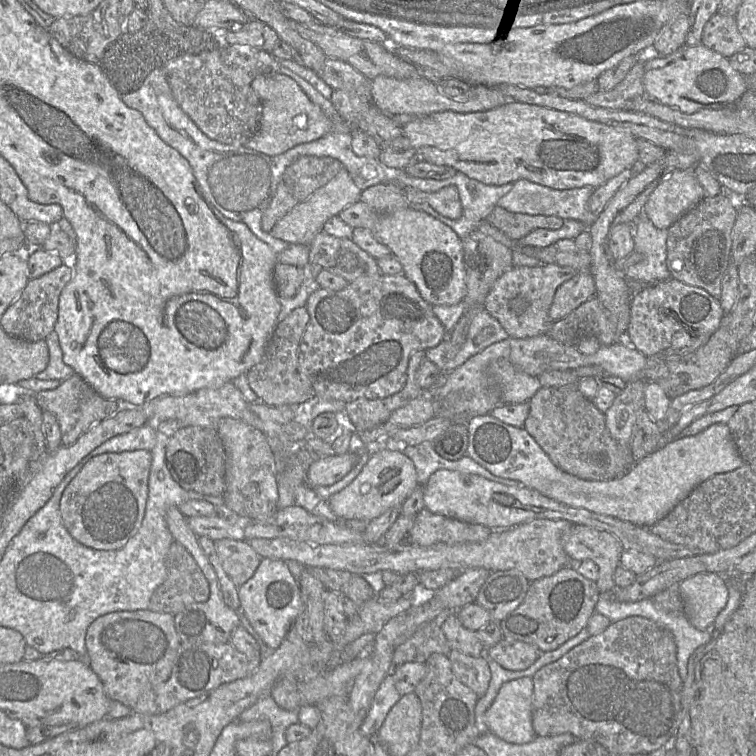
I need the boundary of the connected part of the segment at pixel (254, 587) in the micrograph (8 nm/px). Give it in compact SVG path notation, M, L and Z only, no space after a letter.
M262 558L253 576L239 587L243 613L269 649L277 649L286 638L302 609L299 581L281 559Z

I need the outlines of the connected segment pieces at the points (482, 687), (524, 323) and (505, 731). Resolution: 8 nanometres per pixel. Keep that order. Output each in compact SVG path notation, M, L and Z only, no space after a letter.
M452 649L448 655L455 677L480 698L487 692L491 671L486 656L472 657Z
M557 264L513 266L494 282L482 306L499 321L510 337L524 339L545 335L553 324L549 317L549 309L555 292L577 273L572 267Z
M522 677L504 683L486 711L489 732L512 744L525 744L535 737L532 725L533 679Z

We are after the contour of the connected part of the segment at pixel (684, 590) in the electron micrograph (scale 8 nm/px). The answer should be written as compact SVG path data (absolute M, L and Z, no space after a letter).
M711 572L697 573L678 583L684 603L684 614L696 629L712 627L717 615L728 600L728 586L724 575Z

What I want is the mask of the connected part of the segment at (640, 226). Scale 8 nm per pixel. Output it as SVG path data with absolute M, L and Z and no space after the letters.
M644 212L633 225L633 252L643 254L644 258L629 266L625 271L625 277L630 283L636 284L653 284L669 279L671 275L667 267L668 229L657 228Z

